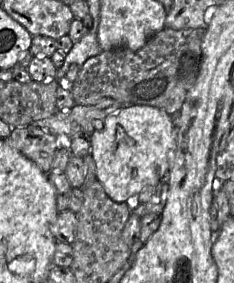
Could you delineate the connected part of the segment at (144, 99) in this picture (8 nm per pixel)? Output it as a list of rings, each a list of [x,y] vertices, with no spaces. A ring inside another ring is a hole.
[[[165,27],[155,33],[146,44],[137,51],[127,48],[115,48],[102,51],[86,60],[80,67],[73,83],[71,93],[76,105],[93,105],[105,98],[112,98],[128,105],[148,105],[164,110],[168,114],[180,111],[185,98],[199,74],[202,57],[202,42],[205,28],[176,30]]]

